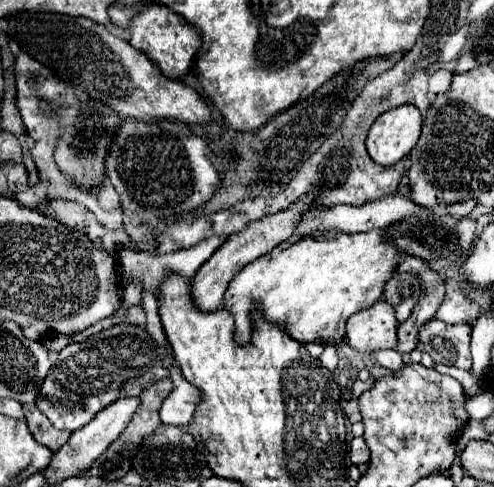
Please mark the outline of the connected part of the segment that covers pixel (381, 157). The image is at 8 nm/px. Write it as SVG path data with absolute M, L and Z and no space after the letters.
M413 104L393 108L377 118L367 136L367 152L373 162L393 166L411 152L421 132L421 112Z

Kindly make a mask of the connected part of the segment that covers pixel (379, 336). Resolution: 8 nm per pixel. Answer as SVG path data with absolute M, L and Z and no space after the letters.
M381 298L369 310L363 310L347 320L345 338L357 352L395 348L397 324L395 308L391 308L391 304Z

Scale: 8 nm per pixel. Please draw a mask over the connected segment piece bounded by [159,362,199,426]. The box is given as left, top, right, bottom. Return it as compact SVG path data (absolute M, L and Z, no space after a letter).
M173 363L169 369L169 378L173 380L173 392L163 400L159 416L163 424L173 424L173 426L185 426L193 412L195 406L199 402L199 390L195 390L195 386L191 386L179 367Z

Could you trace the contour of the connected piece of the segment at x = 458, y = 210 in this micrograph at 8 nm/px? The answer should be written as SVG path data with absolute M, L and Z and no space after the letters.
M467 200L467 202L455 204L455 206L439 206L437 212L445 212L445 210L447 210L449 216L457 216L457 218L461 218L461 216L467 216L467 214L471 212L473 204L475 204L475 200Z

